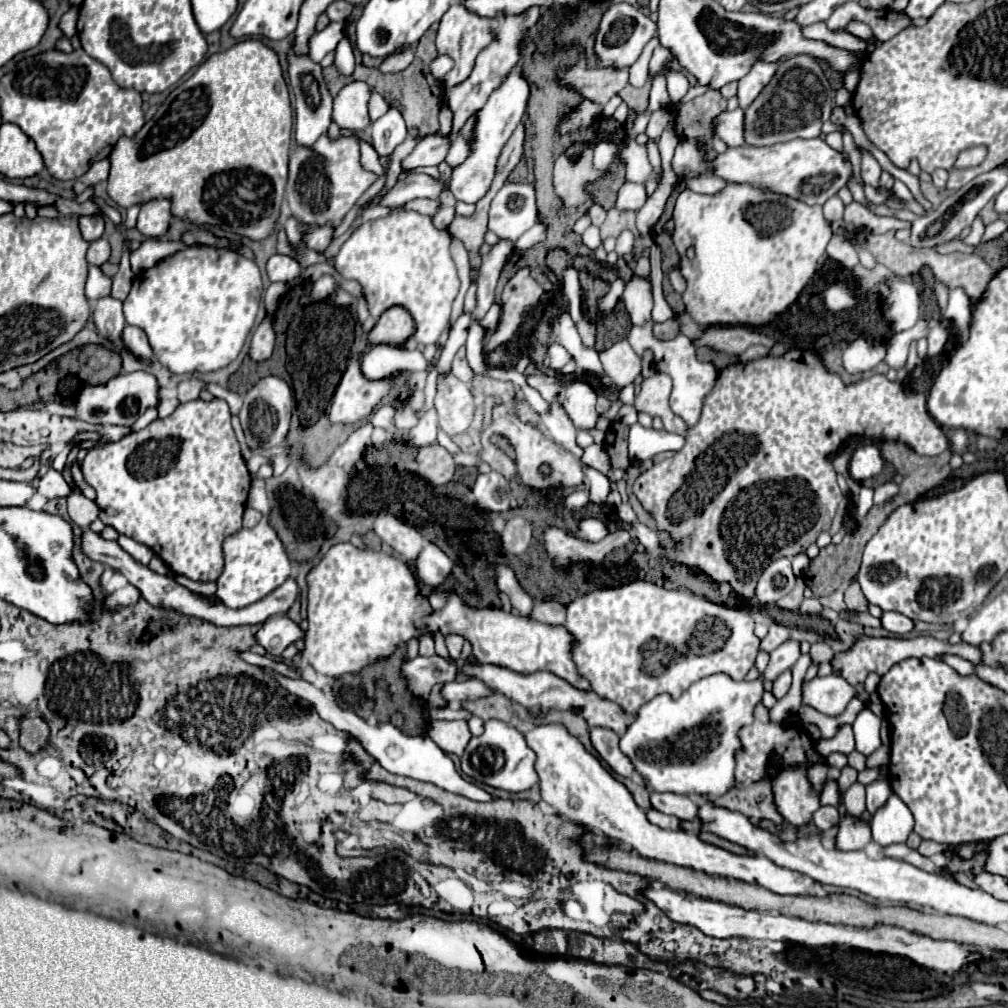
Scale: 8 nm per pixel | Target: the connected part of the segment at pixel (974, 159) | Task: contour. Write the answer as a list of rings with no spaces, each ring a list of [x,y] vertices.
[[[972,147],[960,153],[956,167],[972,167],[972,165],[980,165],[986,157],[986,149],[984,147]]]

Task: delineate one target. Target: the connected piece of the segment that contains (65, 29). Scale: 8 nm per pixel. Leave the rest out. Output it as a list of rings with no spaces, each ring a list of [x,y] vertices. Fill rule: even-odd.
[[[72,7],[72,9],[60,19],[62,35],[66,35],[66,37],[74,37],[74,35],[76,35],[76,19],[78,19],[78,7]]]

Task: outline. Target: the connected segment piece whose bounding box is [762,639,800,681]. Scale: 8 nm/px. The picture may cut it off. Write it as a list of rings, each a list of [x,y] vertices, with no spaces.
[[[790,639],[786,643],[782,643],[780,647],[776,647],[772,653],[770,653],[770,661],[762,673],[762,679],[764,681],[774,681],[780,673],[784,671],[790,671],[792,665],[798,661],[800,657],[800,643]]]

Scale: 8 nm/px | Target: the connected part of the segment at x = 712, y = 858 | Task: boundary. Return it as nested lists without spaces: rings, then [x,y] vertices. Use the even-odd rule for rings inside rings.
[[[538,725],[536,729],[524,735],[530,749],[536,753],[534,769],[540,775],[540,791],[542,799],[560,815],[570,821],[578,821],[592,831],[600,831],[608,839],[620,841],[632,847],[634,853],[672,863],[680,867],[692,867],[696,871],[704,871],[708,875],[730,877],[746,883],[758,883],[764,889],[778,895],[810,895],[814,881],[808,875],[778,867],[764,855],[736,855],[712,843],[704,843],[696,833],[688,831],[668,831],[646,819],[646,811],[636,805],[630,791],[616,781],[602,763],[590,755],[584,745],[568,733],[564,725]]]

